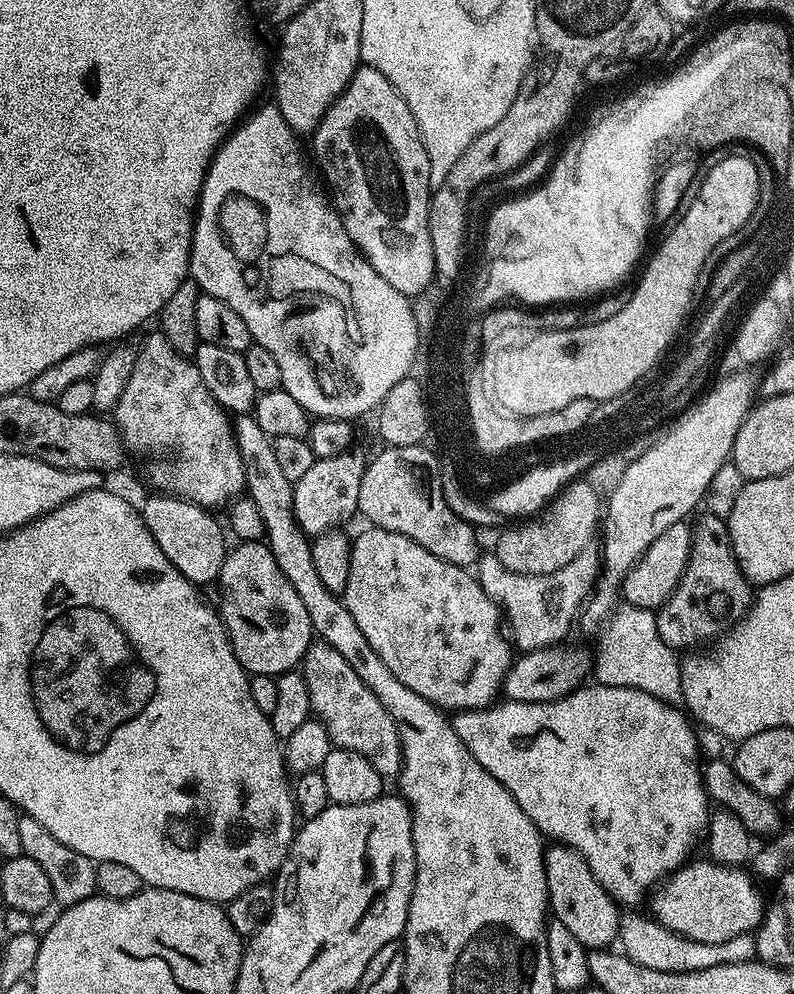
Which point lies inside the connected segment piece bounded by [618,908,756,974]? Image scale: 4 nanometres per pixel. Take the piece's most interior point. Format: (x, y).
(645, 942)

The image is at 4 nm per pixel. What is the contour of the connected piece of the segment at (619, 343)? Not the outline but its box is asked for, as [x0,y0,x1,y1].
[490,156,760,416]

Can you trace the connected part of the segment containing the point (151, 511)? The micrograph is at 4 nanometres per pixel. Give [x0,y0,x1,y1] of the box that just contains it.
[142,494,226,586]

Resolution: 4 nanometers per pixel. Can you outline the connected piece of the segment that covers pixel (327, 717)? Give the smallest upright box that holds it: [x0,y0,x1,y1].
[302,642,402,777]

